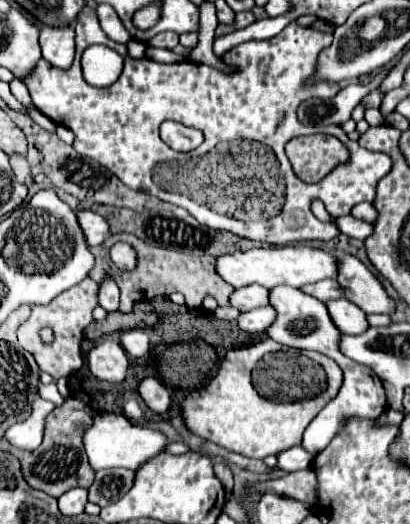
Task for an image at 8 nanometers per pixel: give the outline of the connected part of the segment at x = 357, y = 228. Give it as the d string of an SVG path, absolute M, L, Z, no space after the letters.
M342 216L336 220L338 228L342 230L342 234L350 236L350 238L358 238L358 240L366 240L368 236L372 236L374 226L362 220L356 220L354 216Z

